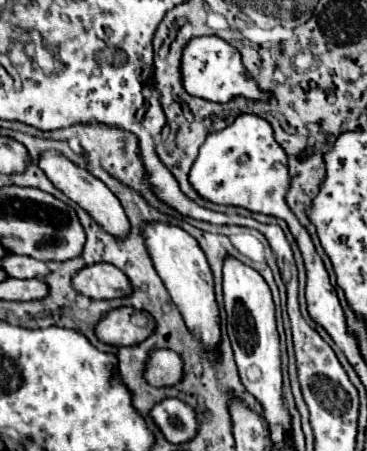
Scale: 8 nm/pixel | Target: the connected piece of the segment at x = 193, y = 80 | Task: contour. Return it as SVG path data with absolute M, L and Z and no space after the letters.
M204 35L204 37L194 37L184 45L184 53L180 59L180 75L182 75L182 85L186 93L194 97L202 97L208 101L218 101L226 103L232 97L244 95L252 99L266 99L272 97L266 91L260 91L260 87L254 83L250 75L246 75L246 69L242 65L238 49L234 49L230 43L216 35Z

